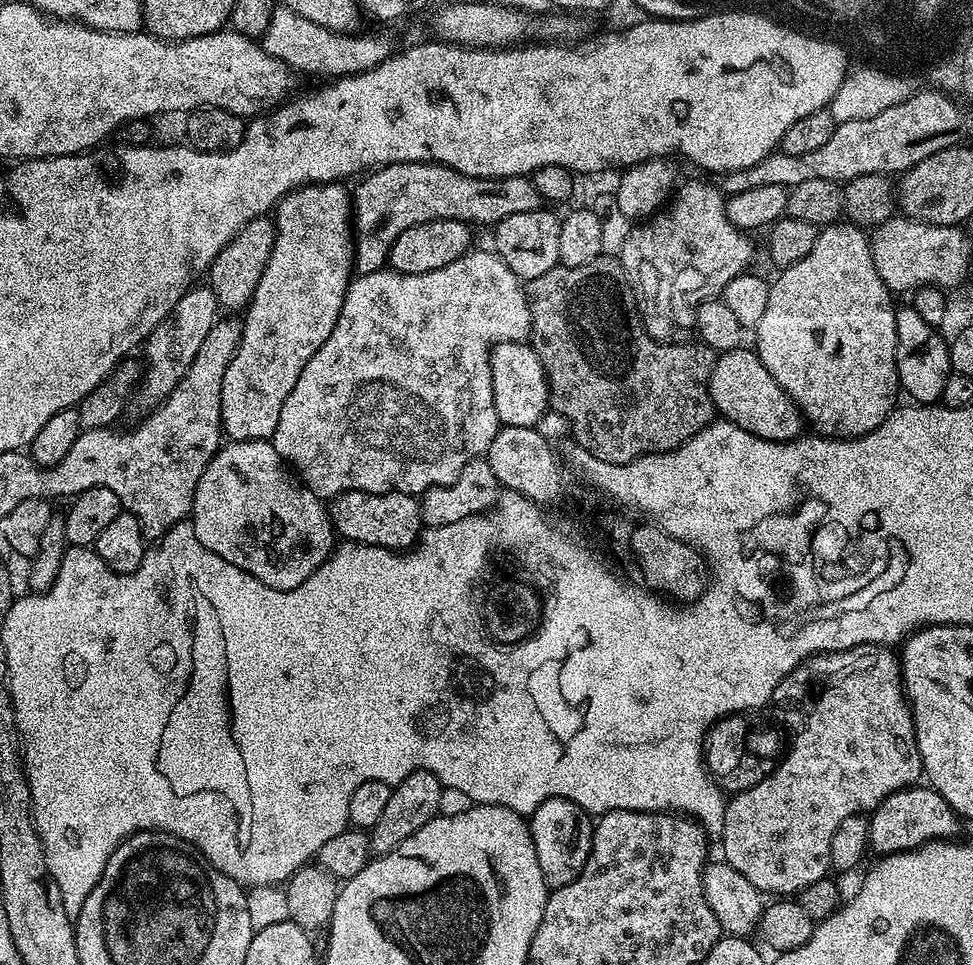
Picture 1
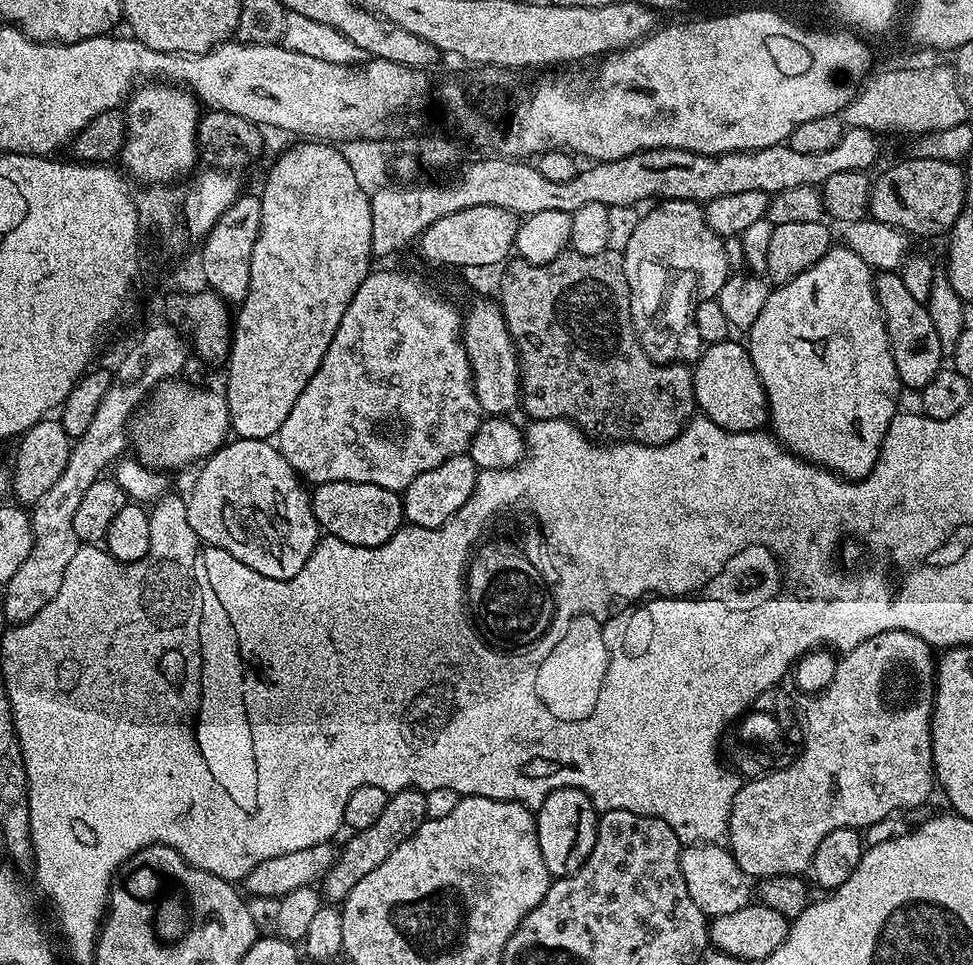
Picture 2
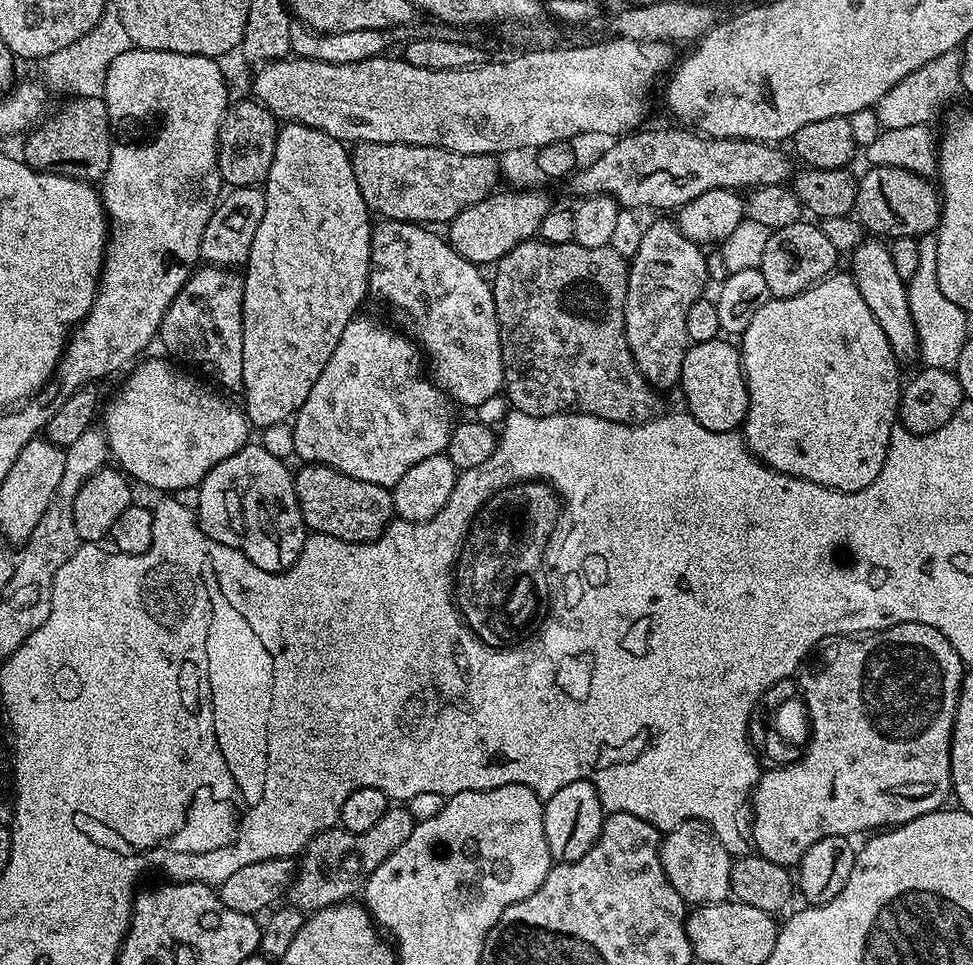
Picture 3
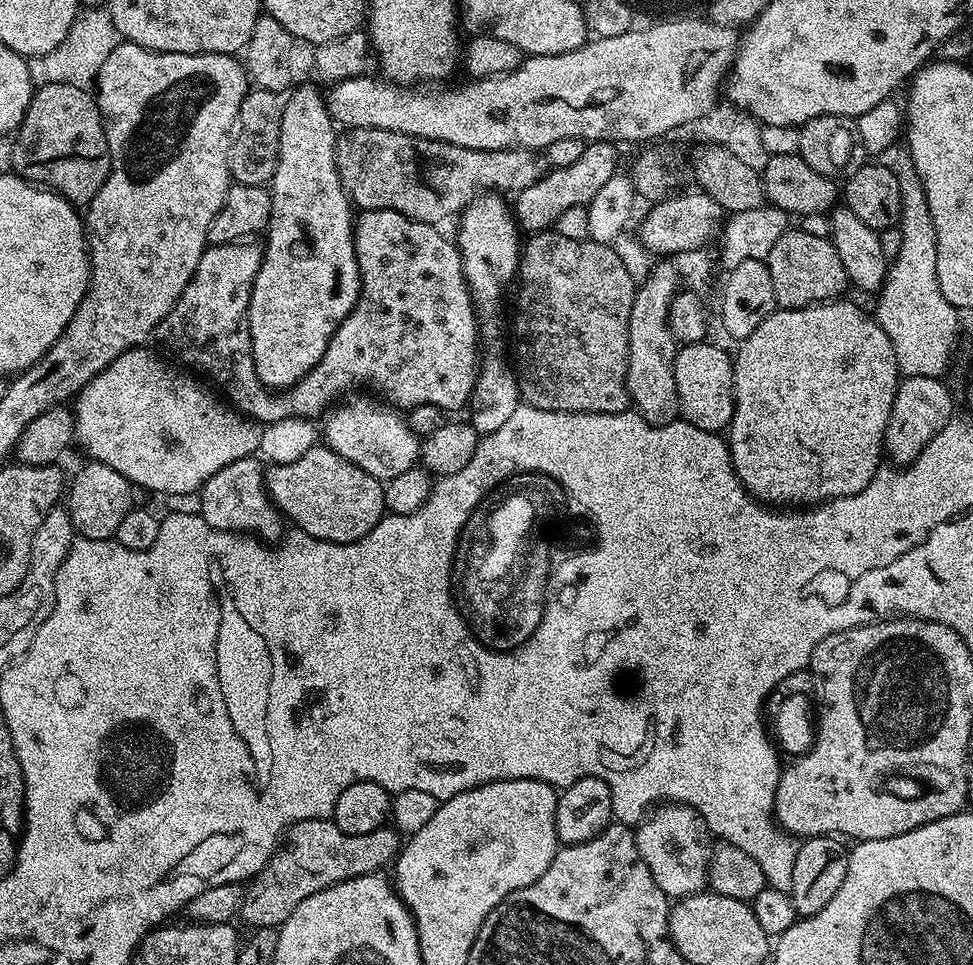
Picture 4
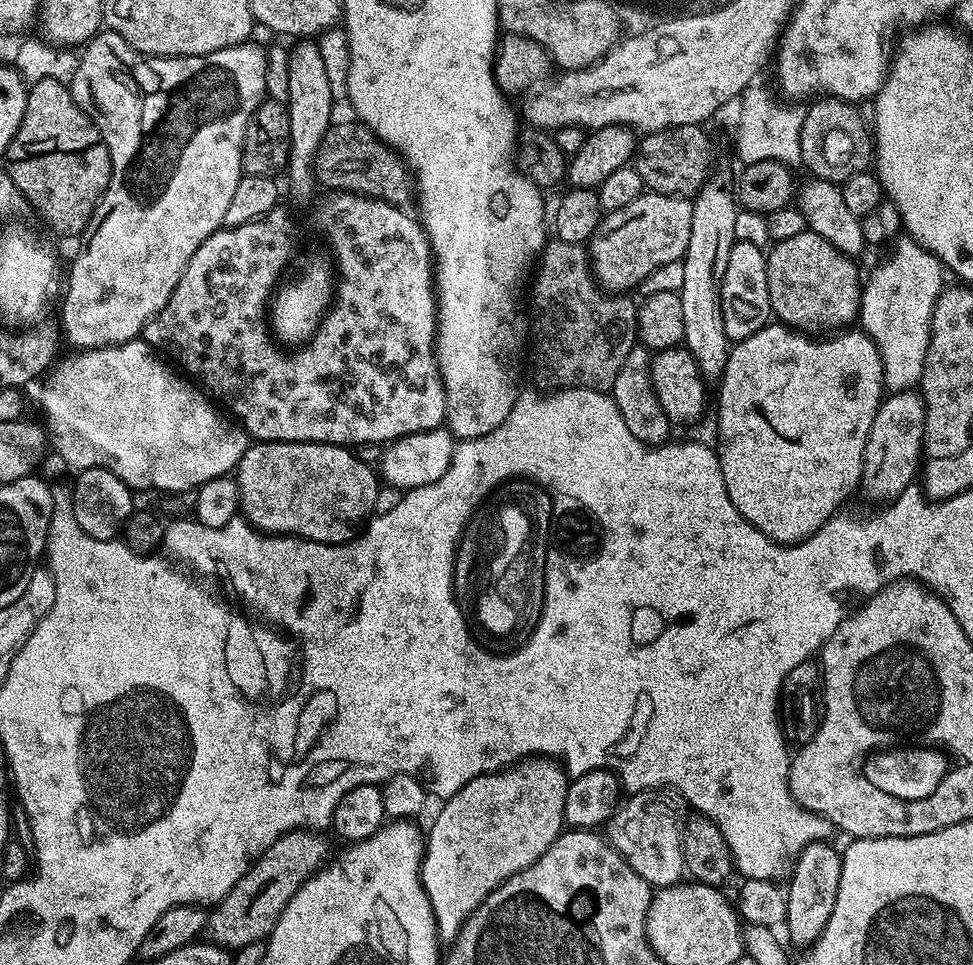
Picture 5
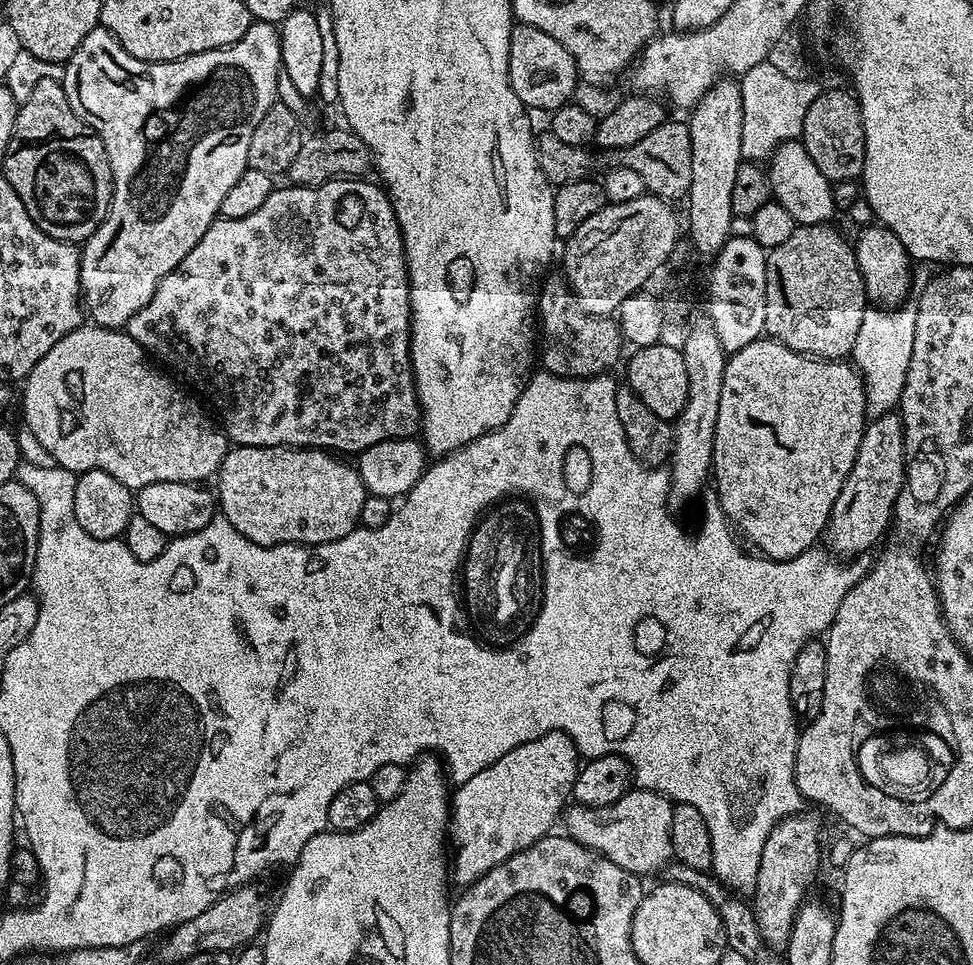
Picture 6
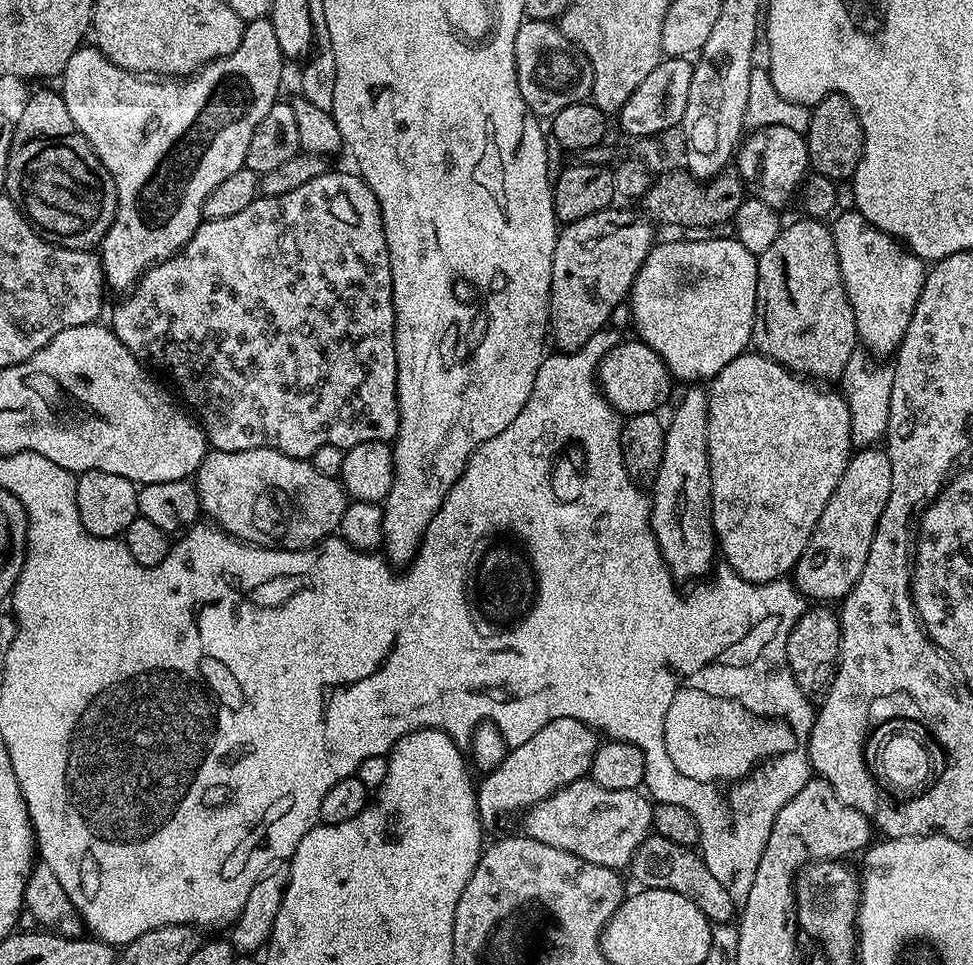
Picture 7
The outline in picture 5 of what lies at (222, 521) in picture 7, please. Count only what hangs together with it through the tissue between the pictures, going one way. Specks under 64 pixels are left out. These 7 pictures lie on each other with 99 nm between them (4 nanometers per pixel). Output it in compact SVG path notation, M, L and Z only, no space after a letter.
M285 440L249 443L234 473L243 519L260 532L274 536L300 536L323 544L345 544L354 539L372 519L382 484L373 465L371 468L352 452L343 444L291 444Z

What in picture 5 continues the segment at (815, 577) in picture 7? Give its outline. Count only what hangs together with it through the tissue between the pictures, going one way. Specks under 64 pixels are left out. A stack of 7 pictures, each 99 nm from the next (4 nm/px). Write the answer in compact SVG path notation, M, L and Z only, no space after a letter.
M909 390L907 392L894 392L885 395L880 401L880 409L874 418L874 426L870 426L870 438L864 451L864 478L862 481L862 492L873 496L879 502L888 502L893 498L902 495L905 490L913 487L915 478L918 476L918 469L922 464L922 453L924 451L924 419L926 408L924 398L919 391Z

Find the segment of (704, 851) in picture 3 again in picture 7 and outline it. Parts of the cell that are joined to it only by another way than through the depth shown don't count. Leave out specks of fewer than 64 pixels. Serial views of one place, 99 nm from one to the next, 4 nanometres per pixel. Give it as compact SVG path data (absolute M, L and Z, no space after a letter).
M590 778L570 782L562 790L547 796L538 802L531 810L523 813L523 835L534 838L538 842L546 842L546 846L554 846L558 850L566 850L586 862L594 862L598 866L606 866L617 870L624 870L631 865L632 855L642 846L642 842L653 831L652 810L654 804L643 791L606 790L598 786Z

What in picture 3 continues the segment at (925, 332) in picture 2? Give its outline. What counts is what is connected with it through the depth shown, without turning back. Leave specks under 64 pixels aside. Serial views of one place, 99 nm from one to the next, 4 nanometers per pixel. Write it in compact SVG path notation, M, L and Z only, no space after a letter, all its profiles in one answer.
M865 238L852 251L850 260L852 260L850 275L858 286L858 294L862 294L862 302L870 306L870 314L878 318L878 326L882 326L896 359L901 362L915 361L919 357L920 347L916 345L916 327L910 314L908 286L906 281L898 278L891 247L883 239Z

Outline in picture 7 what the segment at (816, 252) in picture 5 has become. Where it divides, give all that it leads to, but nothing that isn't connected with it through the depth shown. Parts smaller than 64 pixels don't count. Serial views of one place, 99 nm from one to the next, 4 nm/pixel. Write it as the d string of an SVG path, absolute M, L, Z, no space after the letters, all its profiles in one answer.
M801 219L793 224L785 223L778 238L774 238L774 242L756 261L756 309L752 344L760 355L776 360L782 367L801 377L816 382L836 382L846 370L850 354L858 348L856 315L844 289L829 225L823 219Z

